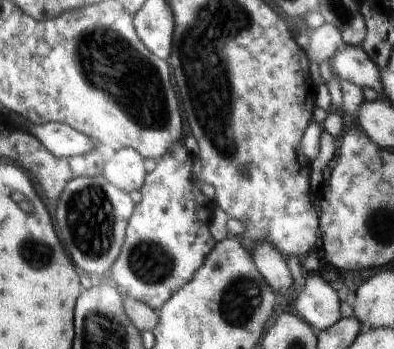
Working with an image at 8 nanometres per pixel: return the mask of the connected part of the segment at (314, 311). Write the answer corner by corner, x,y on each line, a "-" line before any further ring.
305,273
304,283
300,289
295,289
293,293
293,302
291,308
293,311
300,315
300,317
313,327
316,333
323,332
328,329
328,326
334,325
340,321
340,298
338,298
338,292
333,285
329,284
322,276
316,273

